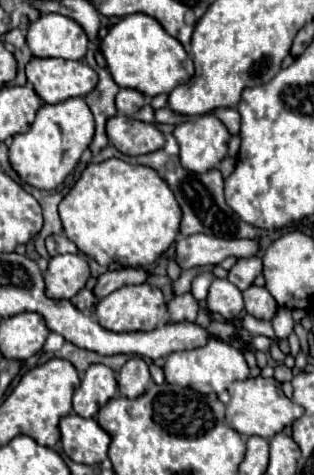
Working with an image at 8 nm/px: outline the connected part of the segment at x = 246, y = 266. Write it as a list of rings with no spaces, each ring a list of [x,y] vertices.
[[[253,256],[253,258],[237,260],[237,264],[229,270],[227,280],[233,282],[239,290],[245,290],[245,288],[249,288],[253,284],[257,274],[261,274],[261,258]]]

